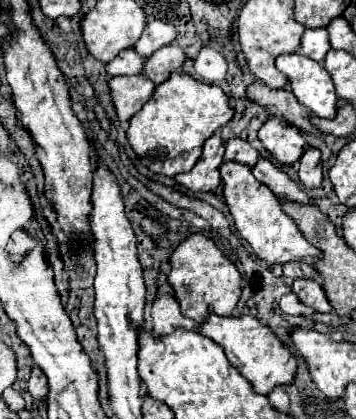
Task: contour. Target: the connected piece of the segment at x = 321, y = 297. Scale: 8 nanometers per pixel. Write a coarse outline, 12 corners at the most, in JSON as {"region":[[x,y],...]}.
{"region":[[294,280],[292,292],[318,312],[332,312],[316,280]]}

